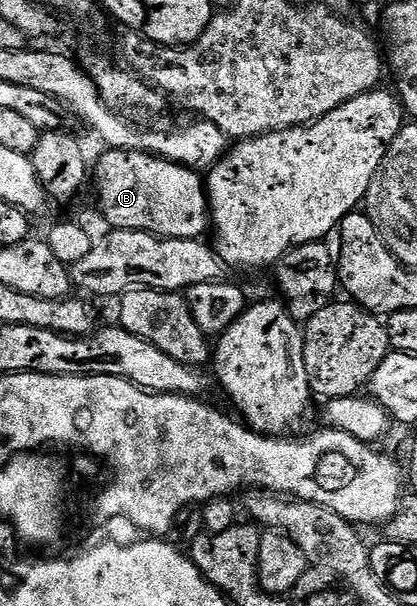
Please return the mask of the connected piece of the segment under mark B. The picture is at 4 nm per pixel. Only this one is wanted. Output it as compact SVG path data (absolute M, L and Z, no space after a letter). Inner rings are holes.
M111 148L105 151L102 151L102 156L98 158L97 164L95 160L95 167L92 169L91 172L91 180L97 183L97 204L101 207L101 216L103 219L109 223L108 227L110 229L122 232L123 230L131 230L132 232L146 232L147 234L151 234L152 236L161 236L165 240L170 240L171 238L179 238L180 240L199 240L202 239L210 231L211 228L211 217L209 214L209 198L207 195L207 184L206 181L203 179L202 173L200 171L194 170L192 168L187 167L185 164L176 164L174 160L165 160L162 156L153 156L150 152L136 152L135 150L127 150L126 148Z

